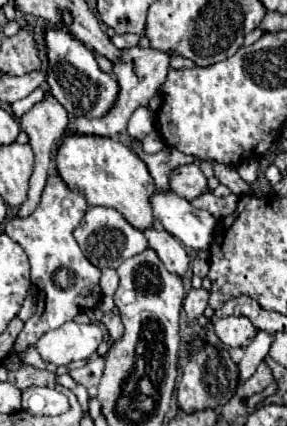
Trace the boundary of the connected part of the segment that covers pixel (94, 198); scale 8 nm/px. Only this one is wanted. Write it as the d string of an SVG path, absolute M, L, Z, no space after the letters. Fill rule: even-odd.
M70 134L62 140L54 160L60 178L70 186L72 192L82 194L90 206L114 208L126 218L128 224L142 232L154 226L154 214L150 208L150 196L156 192L154 180L138 154L122 142L100 136Z

